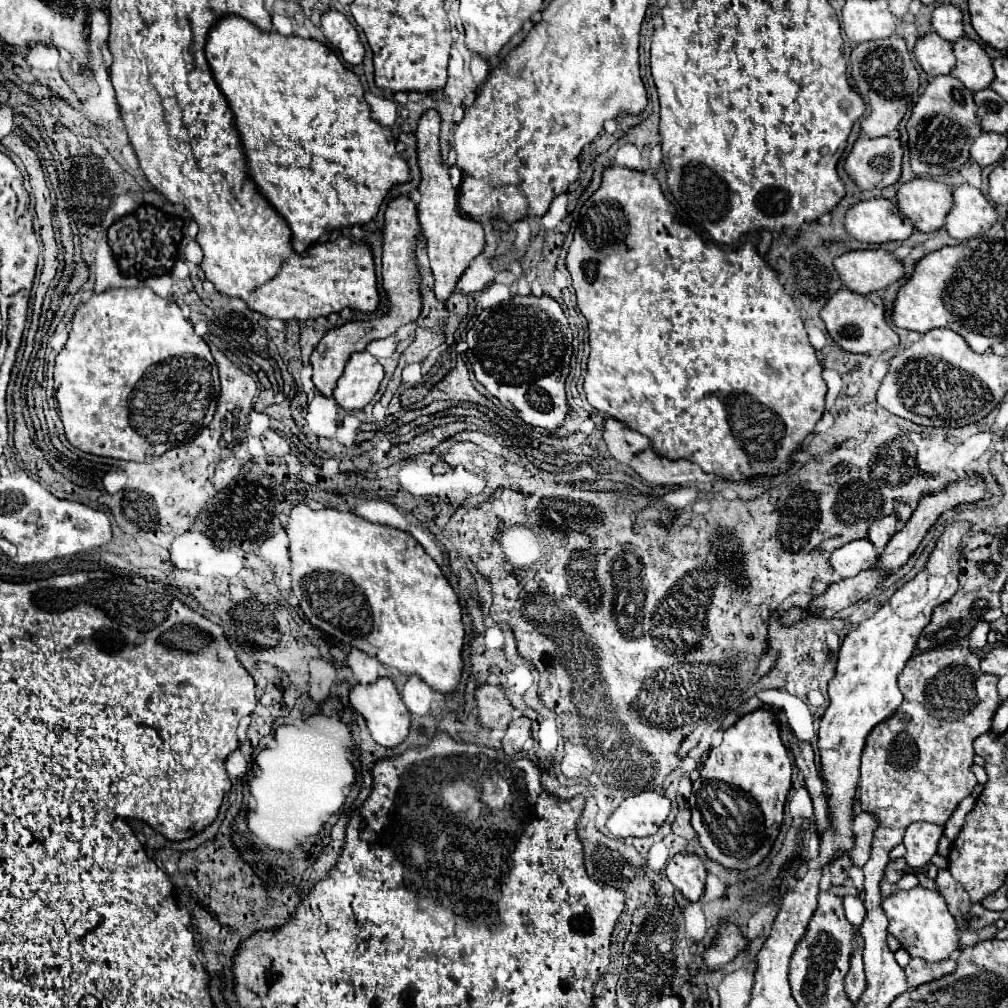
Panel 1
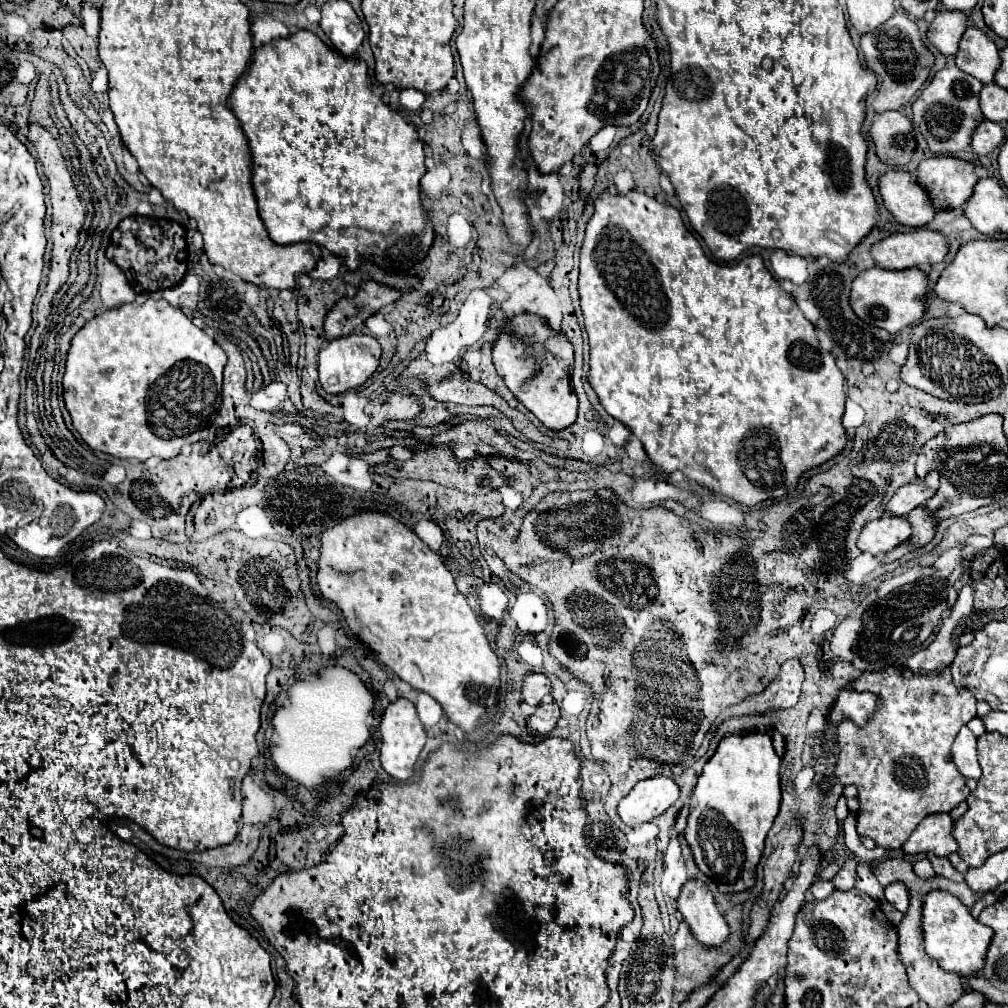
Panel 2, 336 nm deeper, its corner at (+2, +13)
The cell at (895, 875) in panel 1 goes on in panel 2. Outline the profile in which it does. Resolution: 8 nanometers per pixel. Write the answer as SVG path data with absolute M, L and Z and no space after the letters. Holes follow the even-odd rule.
M890 883L886 887L886 901L892 903L900 913L906 913L908 909L908 889L904 883Z

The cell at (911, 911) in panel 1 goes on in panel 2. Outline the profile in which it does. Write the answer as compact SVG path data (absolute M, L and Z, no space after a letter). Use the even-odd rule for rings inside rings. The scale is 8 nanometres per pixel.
M930 891L924 899L924 909L922 909L922 927L924 927L924 943L926 943L926 953L938 961L938 965L944 971L962 975L962 977L972 977L982 971L984 961L986 961L986 951L990 947L994 931L980 921L976 921L968 907L962 905L954 895L946 891Z

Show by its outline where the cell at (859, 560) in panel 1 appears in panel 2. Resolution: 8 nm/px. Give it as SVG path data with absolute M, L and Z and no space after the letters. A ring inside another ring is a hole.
M884 515L882 519L870 521L862 529L858 537L858 549L872 553L872 555L886 553L898 547L900 543L904 543L910 535L912 535L912 527L904 515L902 517Z

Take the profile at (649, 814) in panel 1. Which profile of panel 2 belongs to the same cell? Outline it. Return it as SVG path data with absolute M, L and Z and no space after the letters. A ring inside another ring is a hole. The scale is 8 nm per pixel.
M654 775L636 783L636 787L620 801L618 813L626 825L652 821L672 807L680 797L678 785L666 775Z

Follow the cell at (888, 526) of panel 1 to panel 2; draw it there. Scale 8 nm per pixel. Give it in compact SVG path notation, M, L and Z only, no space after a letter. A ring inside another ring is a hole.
M930 473L922 481L912 481L902 485L896 495L888 501L886 509L892 515L908 515L912 509L924 505L938 491L938 473Z

